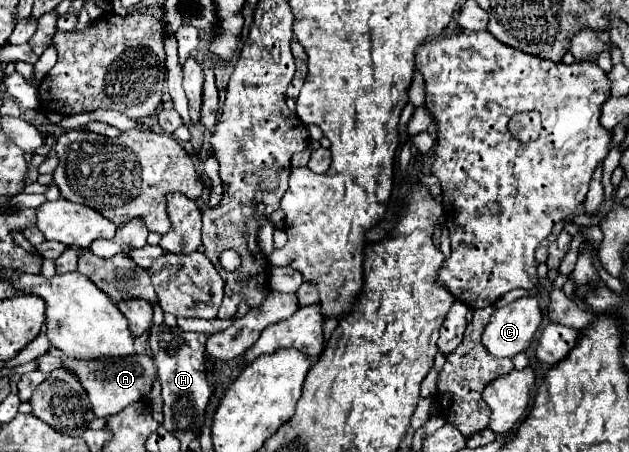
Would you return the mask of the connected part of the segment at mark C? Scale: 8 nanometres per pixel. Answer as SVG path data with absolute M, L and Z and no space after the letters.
M521 297L493 313L483 331L483 345L493 357L515 357L531 345L541 321L537 299Z

